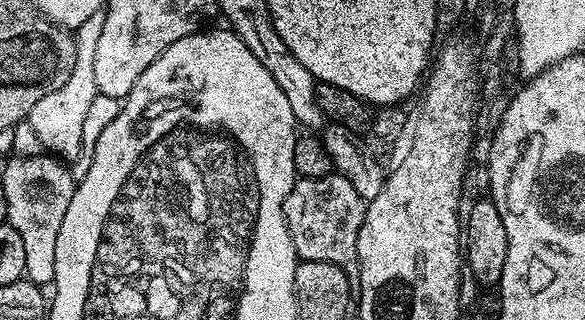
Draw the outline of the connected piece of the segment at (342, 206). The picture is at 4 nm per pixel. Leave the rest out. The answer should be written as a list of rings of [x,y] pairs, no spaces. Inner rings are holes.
[[[338,172],[320,178],[299,178],[283,205],[283,215],[289,228],[289,236],[293,240],[296,259],[304,262],[324,262],[337,264],[345,272],[349,280],[349,288],[358,292],[361,288],[361,268],[357,256],[357,236],[361,232],[363,217],[367,211],[367,202],[357,194],[357,189]]]

